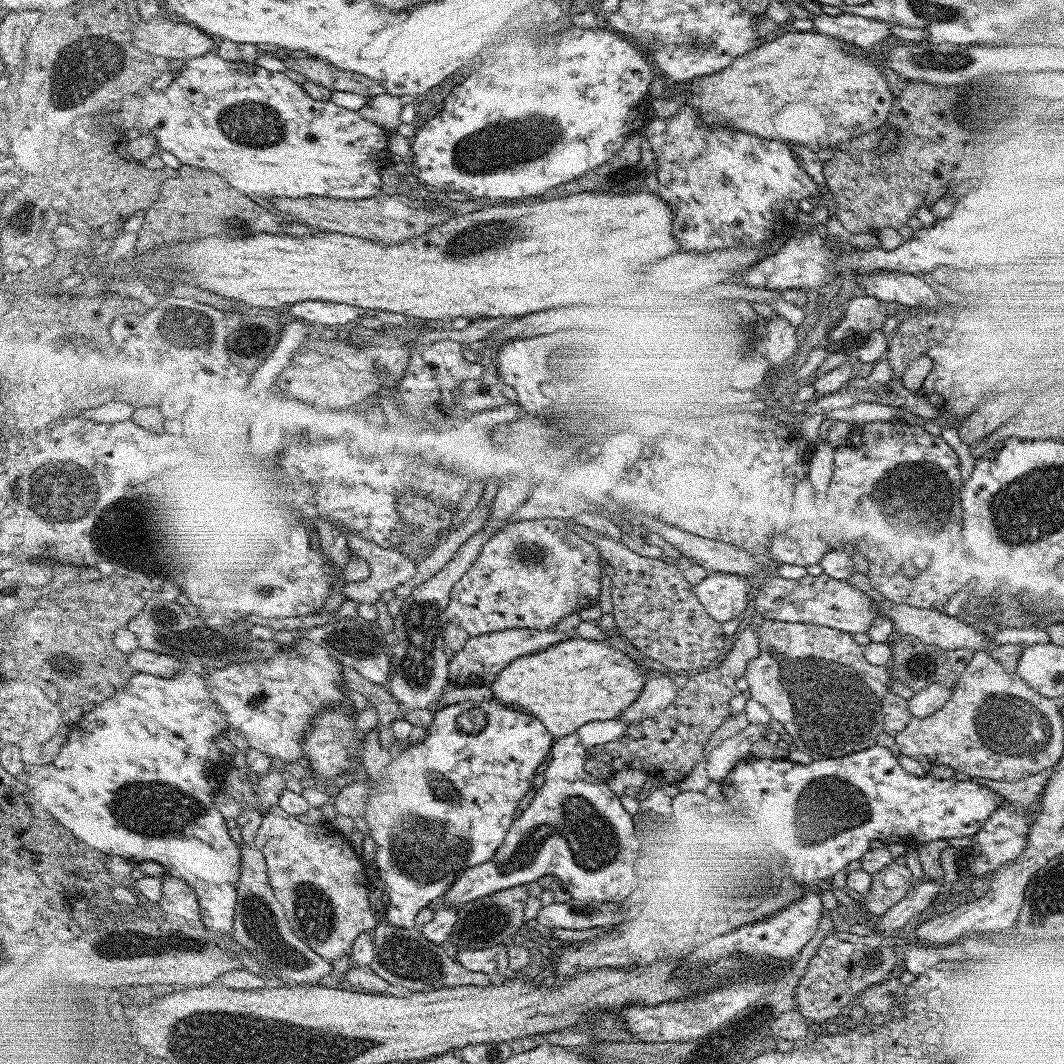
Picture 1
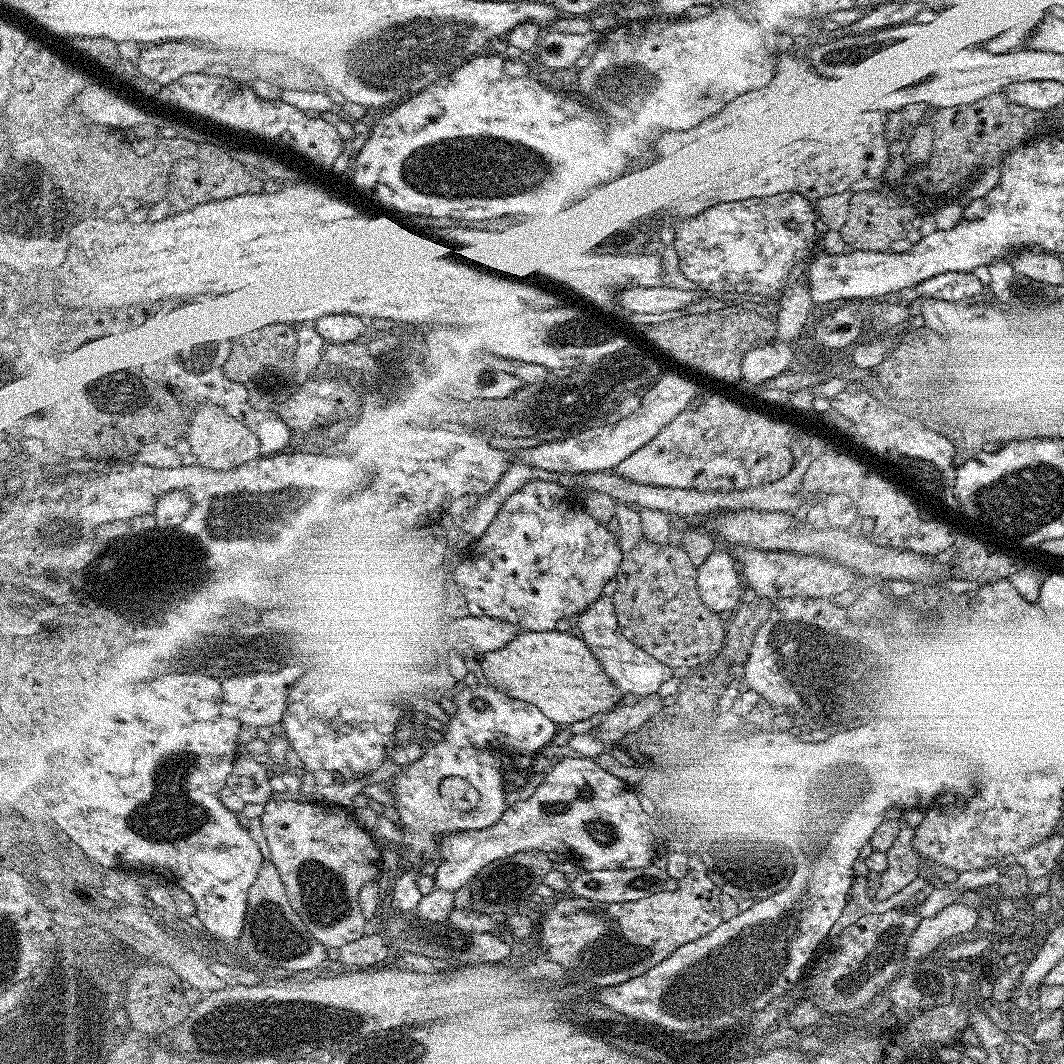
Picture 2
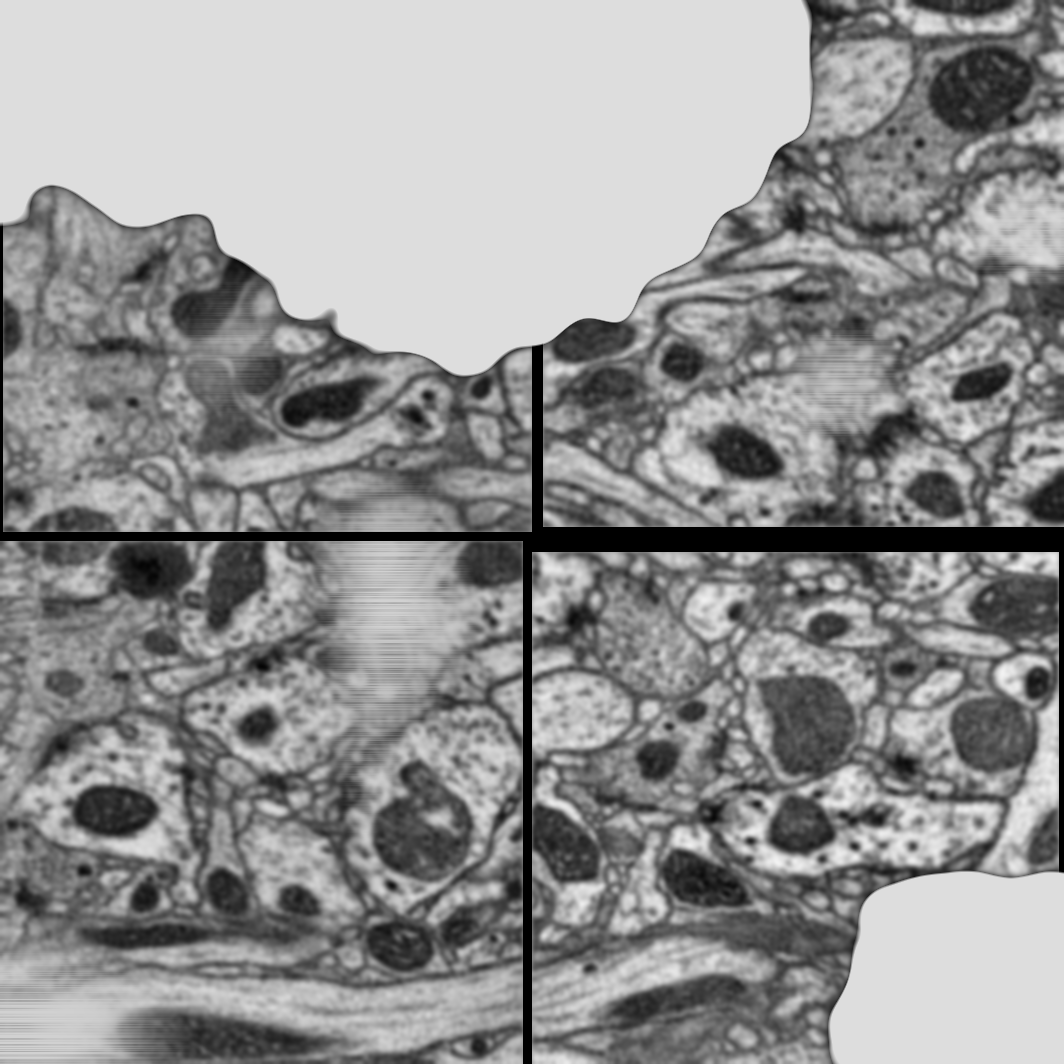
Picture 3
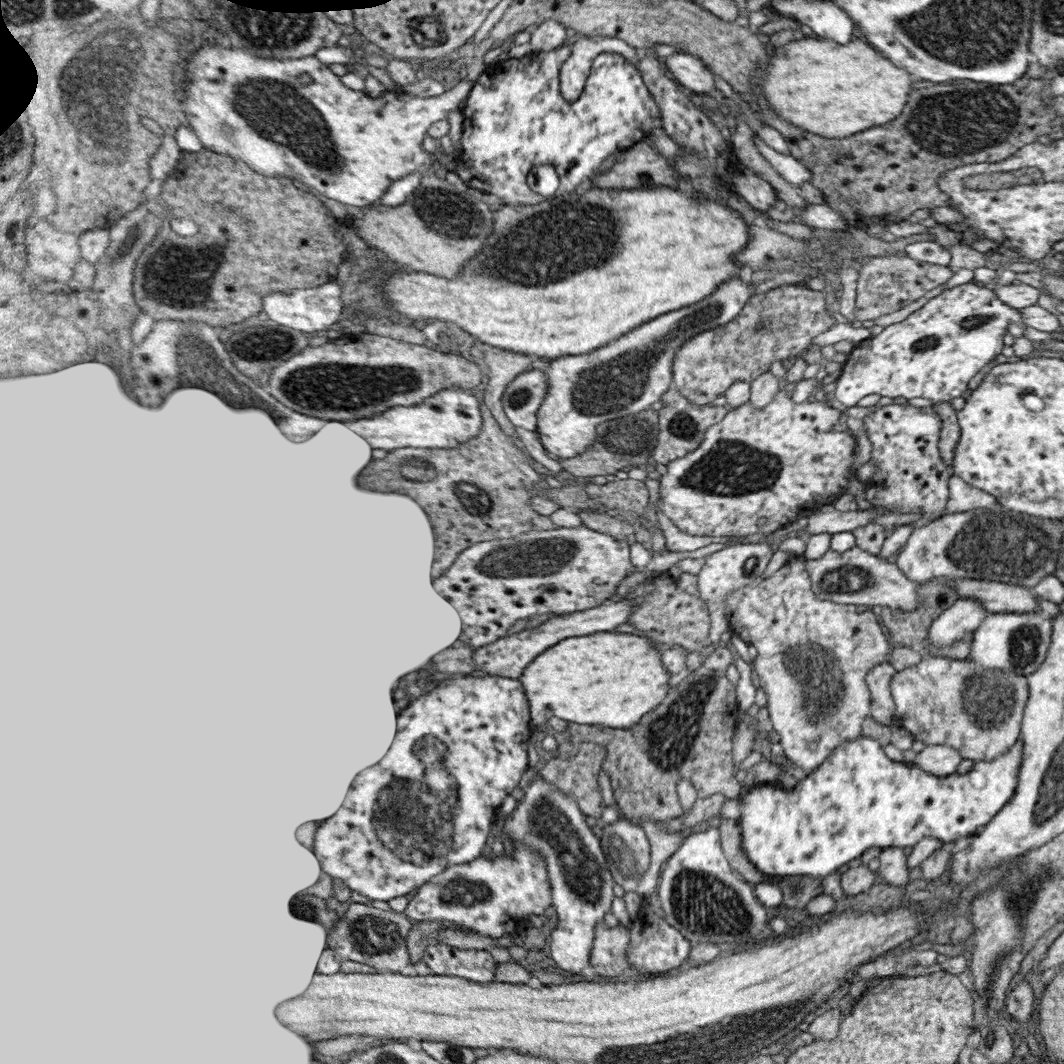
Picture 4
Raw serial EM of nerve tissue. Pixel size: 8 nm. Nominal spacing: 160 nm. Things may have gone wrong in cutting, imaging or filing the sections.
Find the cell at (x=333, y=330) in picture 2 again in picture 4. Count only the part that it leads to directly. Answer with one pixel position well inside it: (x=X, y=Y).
(x=318, y=310)

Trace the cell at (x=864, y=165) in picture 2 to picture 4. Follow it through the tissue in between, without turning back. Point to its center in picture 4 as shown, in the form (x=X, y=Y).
(x=823, y=89)

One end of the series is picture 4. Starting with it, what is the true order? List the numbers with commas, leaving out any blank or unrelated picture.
4, 3, 1, 2

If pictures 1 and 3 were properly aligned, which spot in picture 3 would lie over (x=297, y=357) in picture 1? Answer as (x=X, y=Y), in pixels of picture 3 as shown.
(x=295, y=396)

